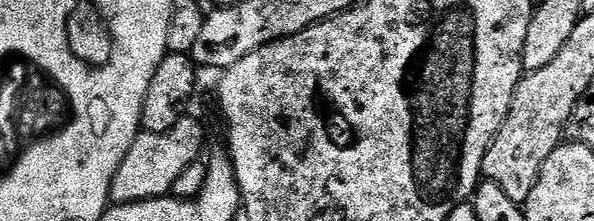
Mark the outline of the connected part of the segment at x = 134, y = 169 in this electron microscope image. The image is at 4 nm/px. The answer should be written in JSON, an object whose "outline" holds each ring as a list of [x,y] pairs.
{"outline":[[[190,116],[181,117],[173,128],[162,134],[138,133],[135,144],[131,144],[131,152],[123,156],[123,164],[119,164],[119,172],[115,172],[111,180],[110,203],[142,202],[148,198],[166,197],[172,191],[179,172],[202,157],[201,149],[204,146],[205,130],[199,119]]]}

